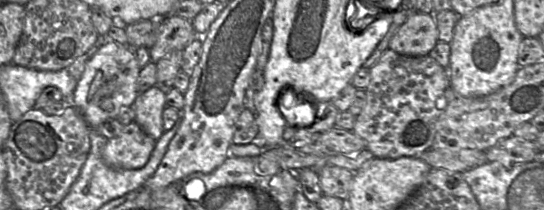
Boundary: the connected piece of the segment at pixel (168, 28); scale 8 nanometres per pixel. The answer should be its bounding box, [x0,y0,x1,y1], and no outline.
[149,16,197,64]

